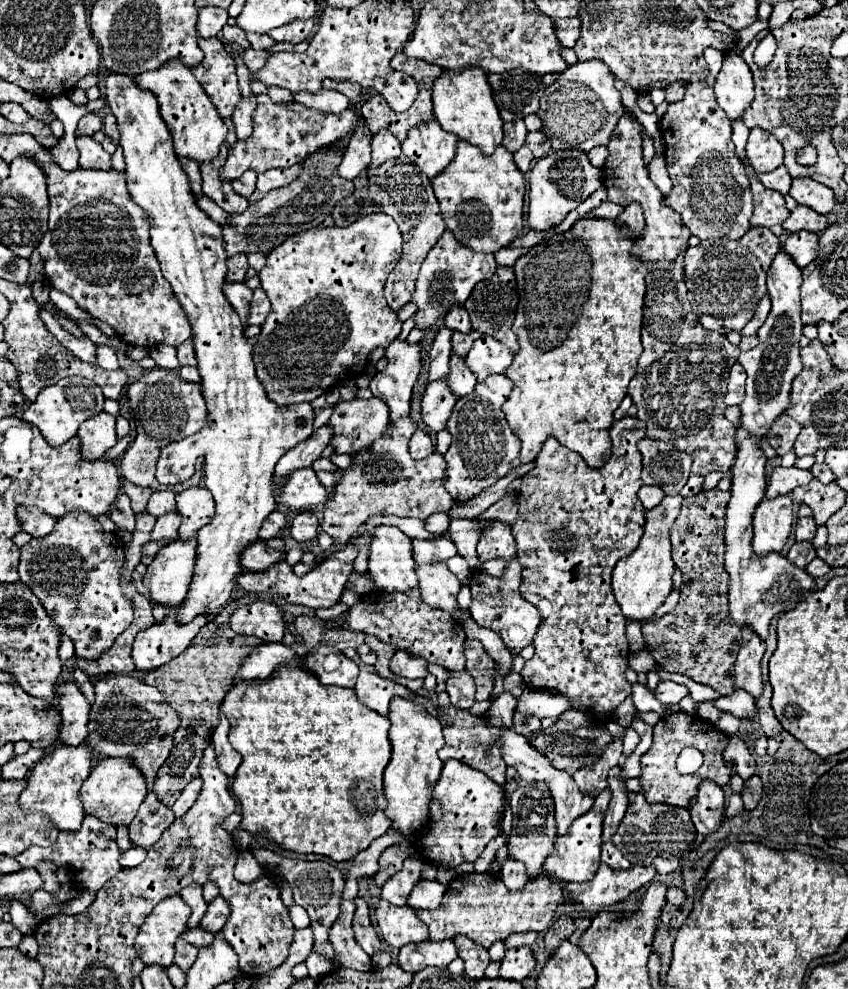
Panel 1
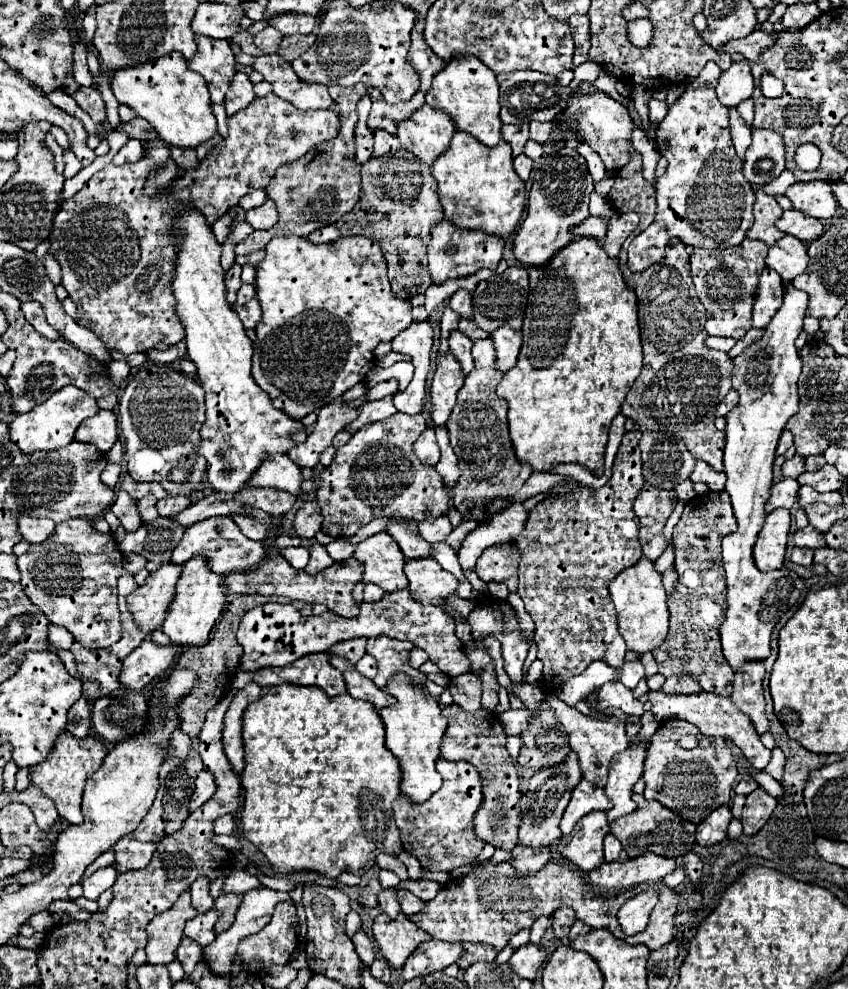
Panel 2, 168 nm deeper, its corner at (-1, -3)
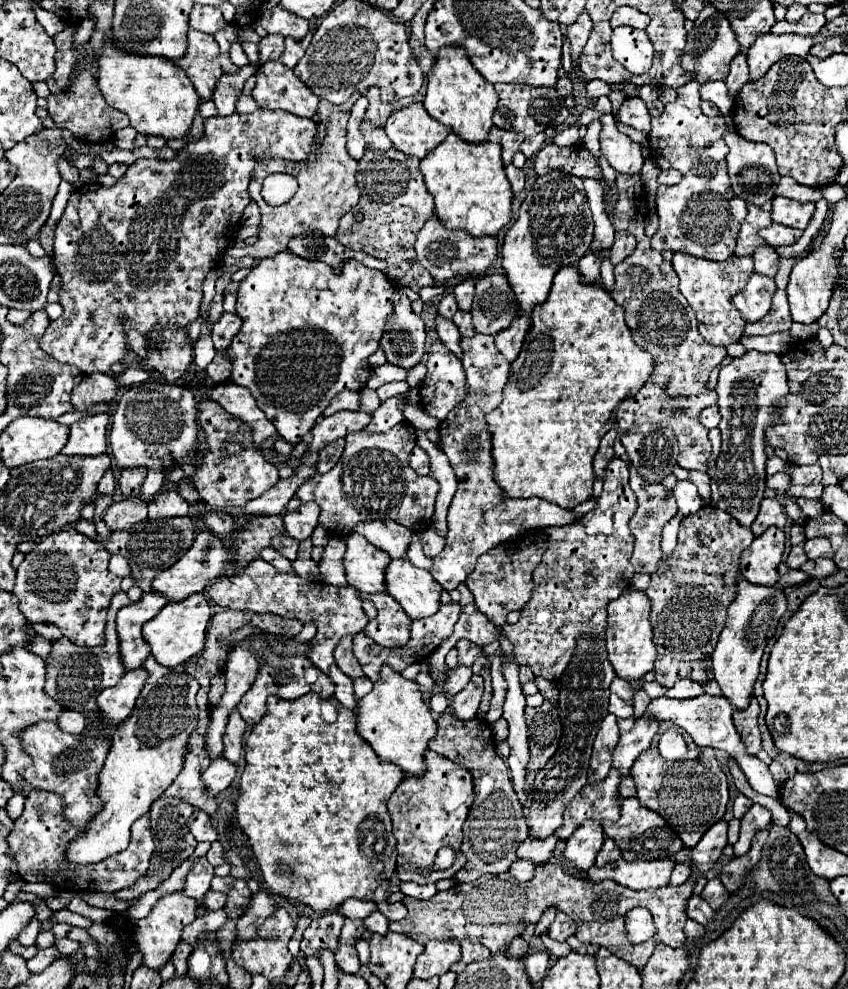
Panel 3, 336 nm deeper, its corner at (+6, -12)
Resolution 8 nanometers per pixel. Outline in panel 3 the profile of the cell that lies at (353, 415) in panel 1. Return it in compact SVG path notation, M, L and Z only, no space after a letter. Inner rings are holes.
M391 397L385 403L381 403L379 409L371 413L371 421L365 427L365 431L389 431L393 425L401 423L403 413L399 405L401 405L401 397Z

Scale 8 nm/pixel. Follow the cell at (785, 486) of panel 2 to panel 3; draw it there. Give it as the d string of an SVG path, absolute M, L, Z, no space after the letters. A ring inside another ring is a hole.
M763 499L761 501L761 509L759 509L755 523L751 525L751 531L755 535L761 535L769 525L775 525L779 529L785 527L785 511L777 499Z

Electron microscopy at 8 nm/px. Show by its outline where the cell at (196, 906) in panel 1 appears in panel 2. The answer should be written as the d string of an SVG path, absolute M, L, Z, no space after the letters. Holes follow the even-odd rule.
M198 876L194 884L190 886L192 890L192 906L202 914L214 908L214 898L210 896L210 878Z

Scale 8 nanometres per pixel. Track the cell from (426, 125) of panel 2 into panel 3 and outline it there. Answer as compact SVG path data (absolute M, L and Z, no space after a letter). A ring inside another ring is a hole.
M415 103L395 111L387 119L385 133L399 151L423 159L451 133L451 129L429 117L421 103Z

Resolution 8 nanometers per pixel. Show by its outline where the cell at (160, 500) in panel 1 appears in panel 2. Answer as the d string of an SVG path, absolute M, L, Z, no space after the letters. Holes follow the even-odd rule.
M182 494L162 498L162 500L158 500L158 504L156 504L160 516L176 516L176 514L180 514L184 508L188 508L188 506L190 506L190 496L182 496Z

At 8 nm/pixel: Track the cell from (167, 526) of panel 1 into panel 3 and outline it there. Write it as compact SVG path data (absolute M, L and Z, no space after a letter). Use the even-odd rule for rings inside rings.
M301 465L289 479L279 481L277 485L273 485L273 489L265 491L261 497L245 503L243 511L247 515L279 515L279 513L283 513L289 499L295 495L295 489L315 473L317 473L315 469Z

